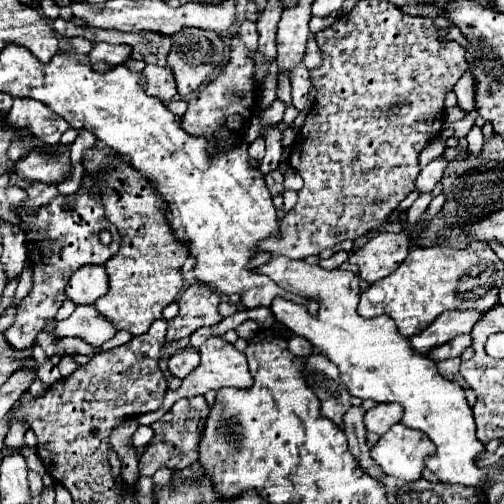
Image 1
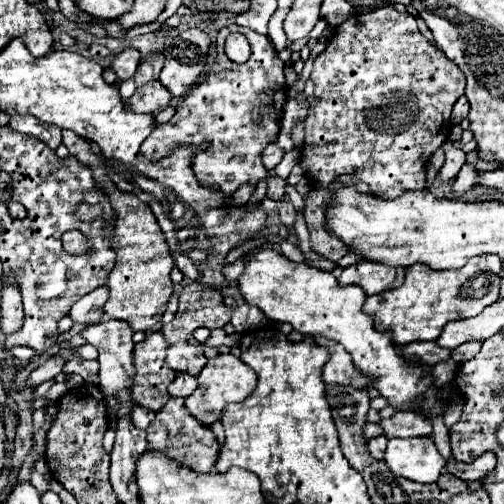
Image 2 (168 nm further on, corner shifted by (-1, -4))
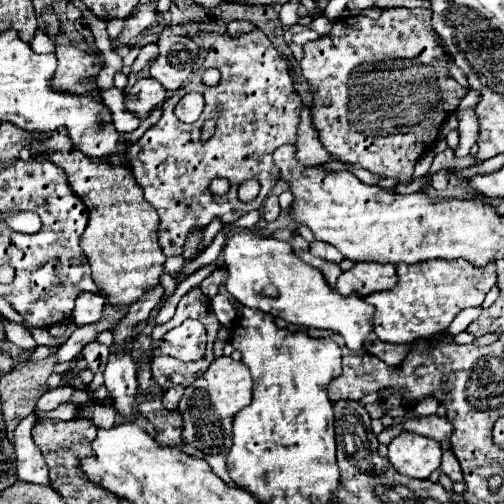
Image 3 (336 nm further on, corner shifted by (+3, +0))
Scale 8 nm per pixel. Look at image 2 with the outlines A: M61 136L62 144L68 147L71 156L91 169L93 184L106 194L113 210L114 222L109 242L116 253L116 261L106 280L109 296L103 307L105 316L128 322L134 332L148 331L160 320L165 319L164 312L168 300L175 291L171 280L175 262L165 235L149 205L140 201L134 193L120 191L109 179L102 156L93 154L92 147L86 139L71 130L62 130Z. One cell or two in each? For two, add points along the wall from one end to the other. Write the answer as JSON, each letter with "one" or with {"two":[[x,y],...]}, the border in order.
{"A":"one"}

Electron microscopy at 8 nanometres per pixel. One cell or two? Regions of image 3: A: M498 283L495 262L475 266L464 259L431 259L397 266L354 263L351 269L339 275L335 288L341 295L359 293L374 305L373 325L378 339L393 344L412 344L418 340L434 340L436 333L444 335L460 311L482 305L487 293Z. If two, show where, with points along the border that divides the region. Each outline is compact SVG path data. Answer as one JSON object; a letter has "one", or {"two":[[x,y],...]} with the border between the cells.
{"A":{"two":[[396,266],[397,281],[393,287],[386,290],[376,290],[365,296]]}}

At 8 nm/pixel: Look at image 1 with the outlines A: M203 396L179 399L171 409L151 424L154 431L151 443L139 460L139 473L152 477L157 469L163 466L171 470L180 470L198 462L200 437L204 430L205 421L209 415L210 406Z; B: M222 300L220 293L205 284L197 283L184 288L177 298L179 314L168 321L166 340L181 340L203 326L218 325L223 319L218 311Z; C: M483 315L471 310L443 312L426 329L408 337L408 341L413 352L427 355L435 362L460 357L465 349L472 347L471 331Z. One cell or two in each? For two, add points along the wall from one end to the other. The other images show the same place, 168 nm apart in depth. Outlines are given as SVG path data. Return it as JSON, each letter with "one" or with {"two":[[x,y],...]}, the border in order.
{"A":"one","B":"one","C":{"two":[[469,334],[457,335],[451,340],[431,349],[426,354]]}}

